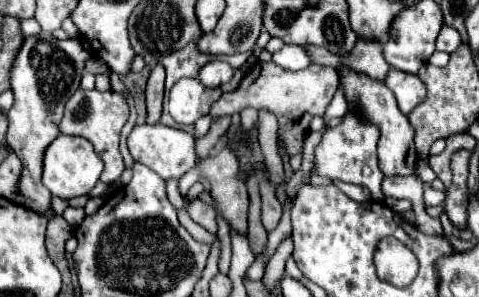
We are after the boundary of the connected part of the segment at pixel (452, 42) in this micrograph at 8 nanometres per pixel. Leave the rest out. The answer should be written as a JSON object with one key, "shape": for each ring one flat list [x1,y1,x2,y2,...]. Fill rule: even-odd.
{"shape":[[443,24,443,28,441,28,439,38,437,38,435,44,437,44,437,50,443,50,443,52,451,54,451,52,455,52,455,50,459,48,459,44,463,44,463,42,461,42,461,34,459,34,455,28]]}

